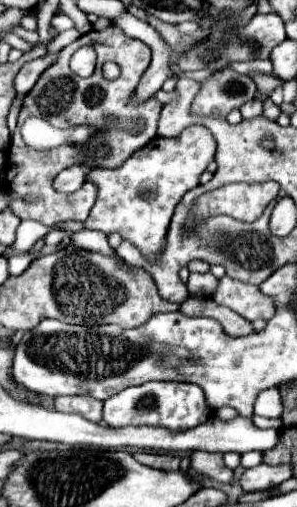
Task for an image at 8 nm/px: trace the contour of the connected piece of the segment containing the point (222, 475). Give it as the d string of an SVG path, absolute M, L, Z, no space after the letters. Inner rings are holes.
M193 452L191 454L191 470L203 476L209 476L217 482L231 482L233 480L233 470L229 470L223 464L223 454L213 454L213 452Z

